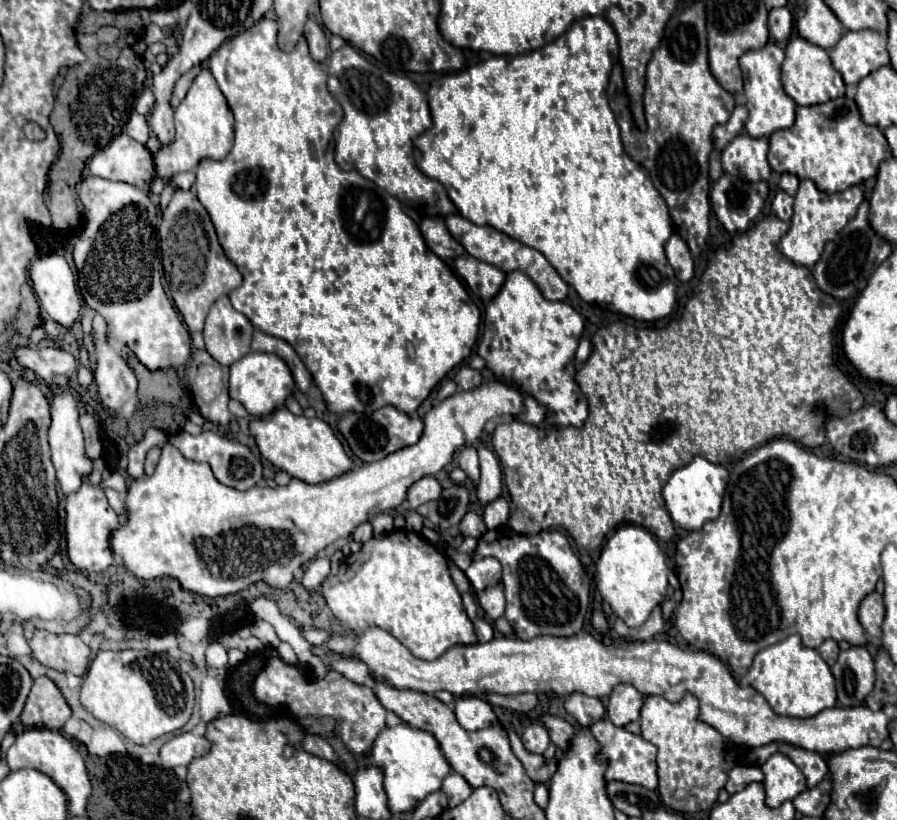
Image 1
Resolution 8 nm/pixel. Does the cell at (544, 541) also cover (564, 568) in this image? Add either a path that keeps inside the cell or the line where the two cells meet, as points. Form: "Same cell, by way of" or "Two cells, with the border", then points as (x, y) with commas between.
Same cell, by way of (552, 553)

